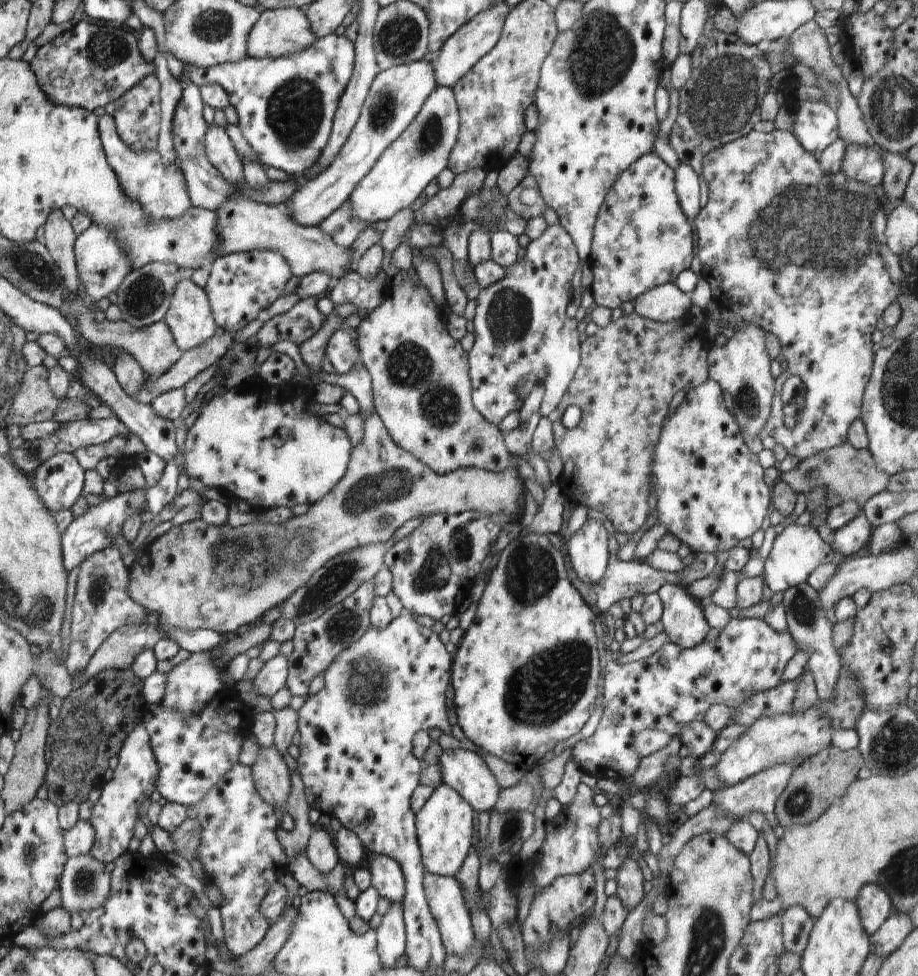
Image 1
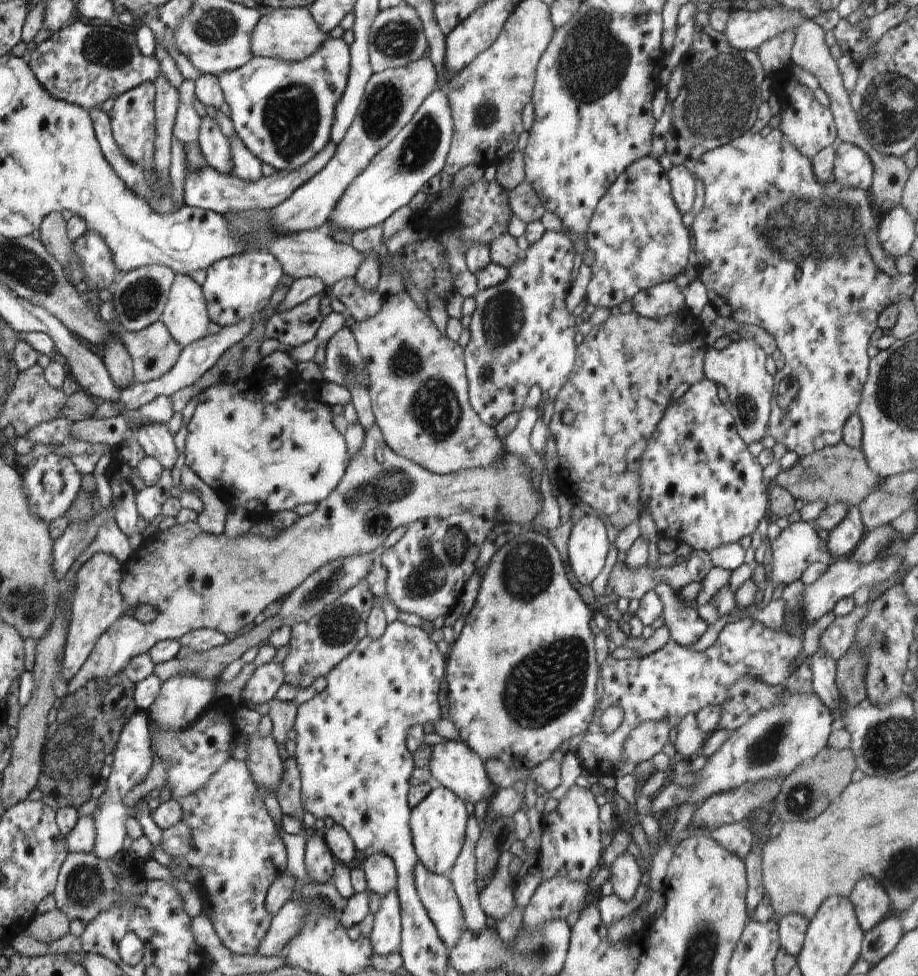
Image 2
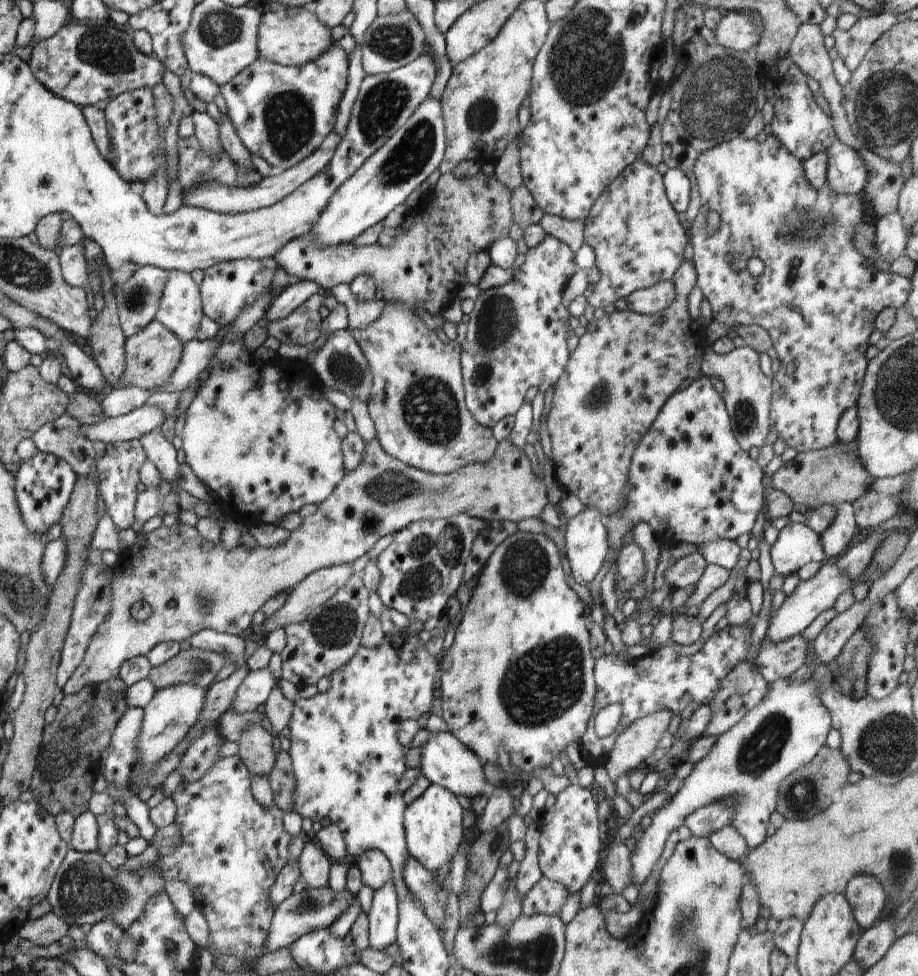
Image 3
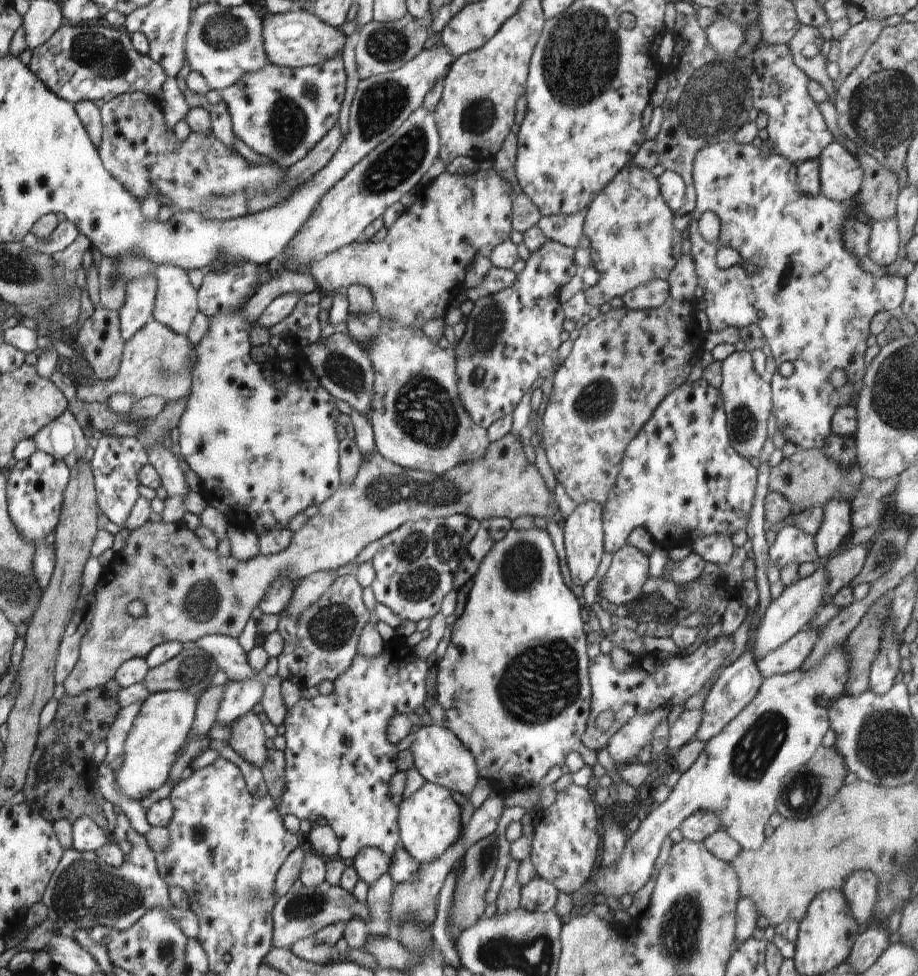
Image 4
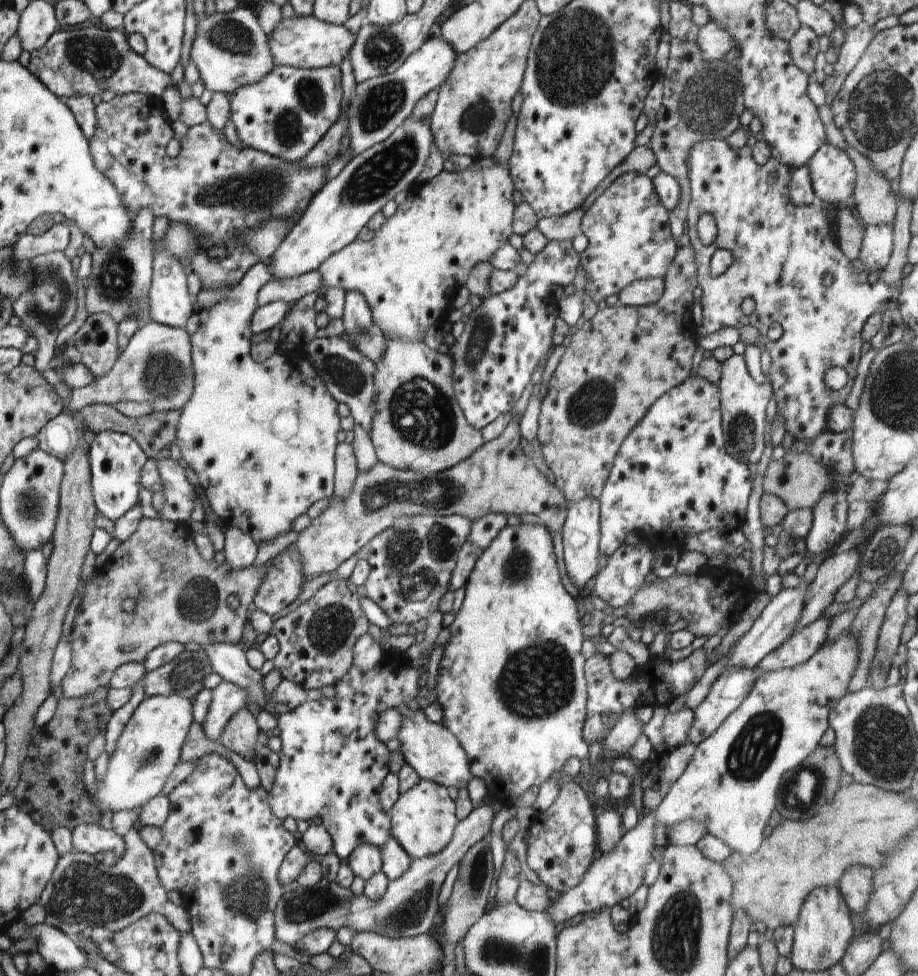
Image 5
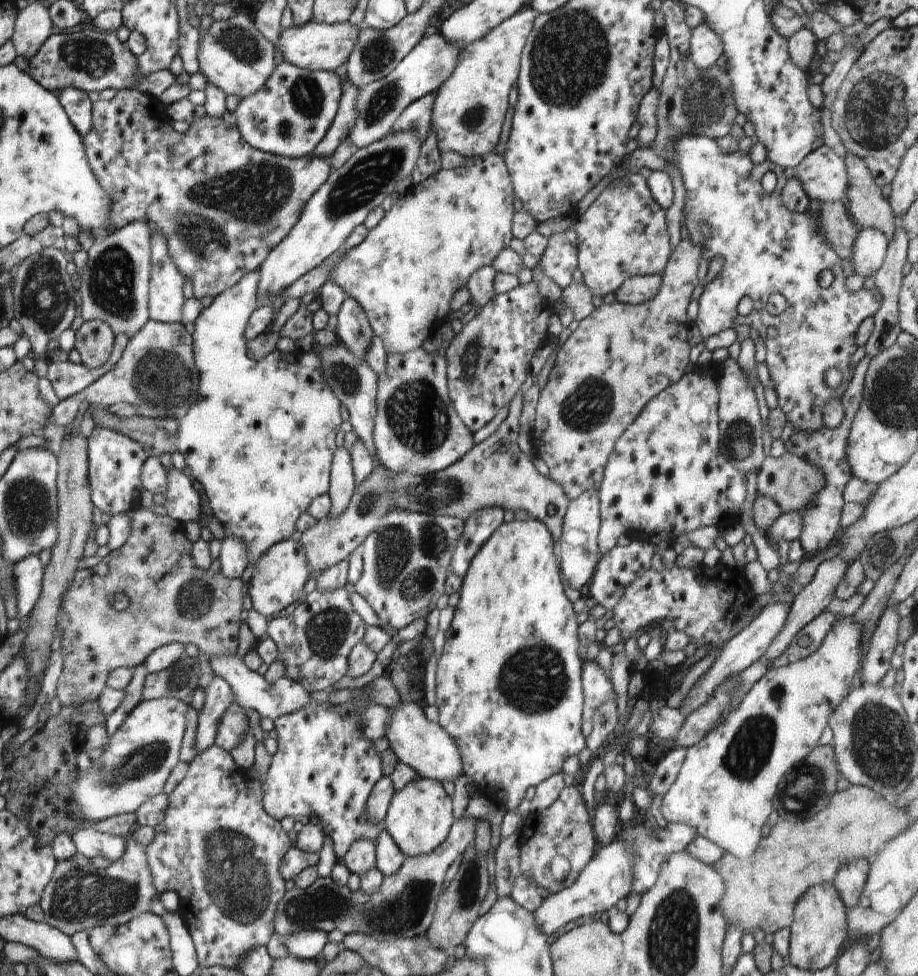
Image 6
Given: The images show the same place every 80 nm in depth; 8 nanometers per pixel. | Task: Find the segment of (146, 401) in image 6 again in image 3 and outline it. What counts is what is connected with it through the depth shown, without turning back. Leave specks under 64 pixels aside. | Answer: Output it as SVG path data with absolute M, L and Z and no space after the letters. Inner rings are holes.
M150 321L134 336L127 336L125 351L128 360L125 362L125 372L118 387L138 387L147 391L162 389L177 369L183 351L183 342L170 332L161 322Z

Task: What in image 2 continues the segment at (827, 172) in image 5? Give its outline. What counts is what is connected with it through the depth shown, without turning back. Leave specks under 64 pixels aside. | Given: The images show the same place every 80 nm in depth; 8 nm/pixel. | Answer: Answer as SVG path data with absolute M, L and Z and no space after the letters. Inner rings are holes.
M837 141L832 174L840 187L867 191L873 179L872 161L855 144Z

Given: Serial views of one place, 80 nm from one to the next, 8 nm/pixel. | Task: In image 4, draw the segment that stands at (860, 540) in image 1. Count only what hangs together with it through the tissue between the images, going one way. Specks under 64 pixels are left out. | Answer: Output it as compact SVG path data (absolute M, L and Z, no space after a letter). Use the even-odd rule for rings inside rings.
M832 497L823 506L820 526L813 535L817 555L824 558L842 549L852 532L850 501Z

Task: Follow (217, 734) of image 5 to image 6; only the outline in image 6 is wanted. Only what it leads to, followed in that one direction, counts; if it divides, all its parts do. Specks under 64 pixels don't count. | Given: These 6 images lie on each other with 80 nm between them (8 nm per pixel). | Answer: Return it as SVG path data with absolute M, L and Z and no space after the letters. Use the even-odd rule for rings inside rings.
M214 675L210 683L203 688L205 700L204 706L199 710L199 719L194 739L194 751L204 752L209 746L215 744L215 736L220 717L230 703L234 703L234 695L231 686L221 676Z

